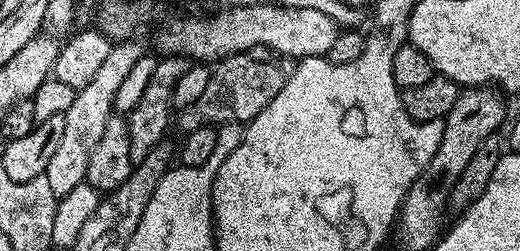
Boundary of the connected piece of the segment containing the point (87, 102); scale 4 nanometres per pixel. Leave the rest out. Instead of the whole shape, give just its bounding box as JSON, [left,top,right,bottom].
[44,39,144,198]

